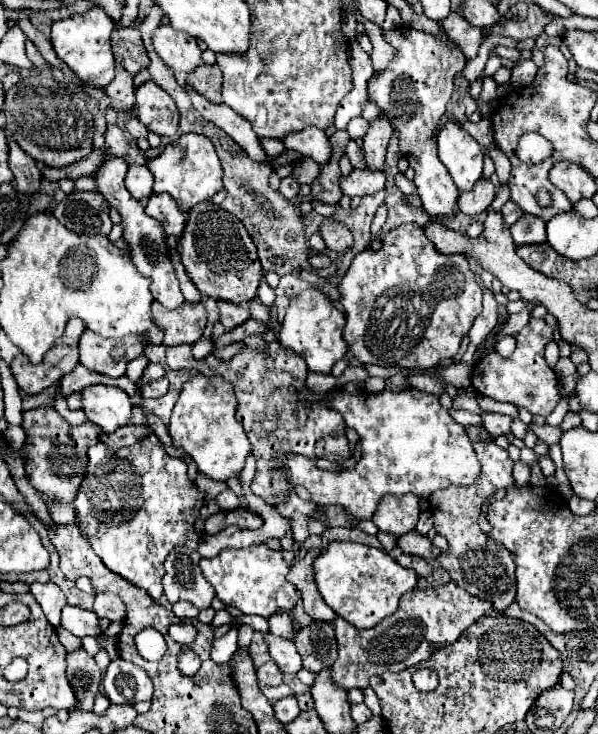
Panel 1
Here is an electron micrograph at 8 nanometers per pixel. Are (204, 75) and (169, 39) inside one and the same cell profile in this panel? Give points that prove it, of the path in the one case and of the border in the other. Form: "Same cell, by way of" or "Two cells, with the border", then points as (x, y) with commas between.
Two cells, with the border (182, 77), (184, 75), (187, 75), (188, 73), (192, 73), (194, 69), (197, 69), (197, 66), (200, 66), (202, 63), (204, 63)

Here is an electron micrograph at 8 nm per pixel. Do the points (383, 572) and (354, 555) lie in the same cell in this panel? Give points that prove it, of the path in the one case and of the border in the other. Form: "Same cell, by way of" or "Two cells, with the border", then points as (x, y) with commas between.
Same cell, by way of (366, 567)

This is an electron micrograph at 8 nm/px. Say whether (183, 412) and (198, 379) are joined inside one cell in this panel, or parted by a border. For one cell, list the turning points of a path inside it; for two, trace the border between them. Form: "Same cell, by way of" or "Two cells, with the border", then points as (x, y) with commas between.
Same cell, by way of (195, 396)

